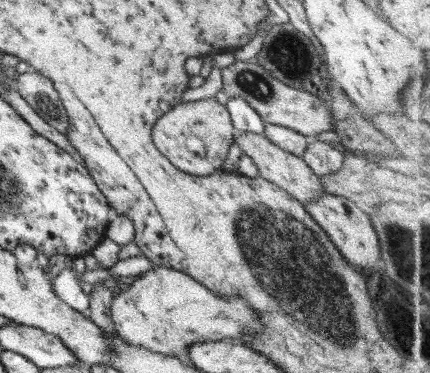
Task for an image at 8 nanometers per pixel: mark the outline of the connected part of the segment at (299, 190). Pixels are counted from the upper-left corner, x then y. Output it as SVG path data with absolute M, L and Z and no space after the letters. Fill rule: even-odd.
M240 132L234 138L234 144L238 144L240 149L254 161L258 176L270 181L274 185L279 185L285 189L292 197L304 203L315 201L325 193L320 177L316 176L312 169L304 162L302 156L288 153L284 149L274 145L270 139L260 133Z

